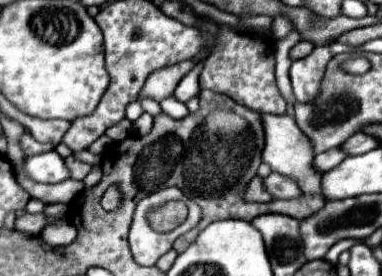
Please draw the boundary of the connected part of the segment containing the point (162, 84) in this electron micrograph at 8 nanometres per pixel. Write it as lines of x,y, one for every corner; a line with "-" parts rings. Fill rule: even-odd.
185,60
185,62
177,62
173,66
167,66
167,68
161,68
161,70
155,70
153,74
149,74
141,94
143,96
149,96
149,98
155,98
157,102
163,100
165,96
173,94
175,86
179,84
179,80
193,68
193,62
191,60

